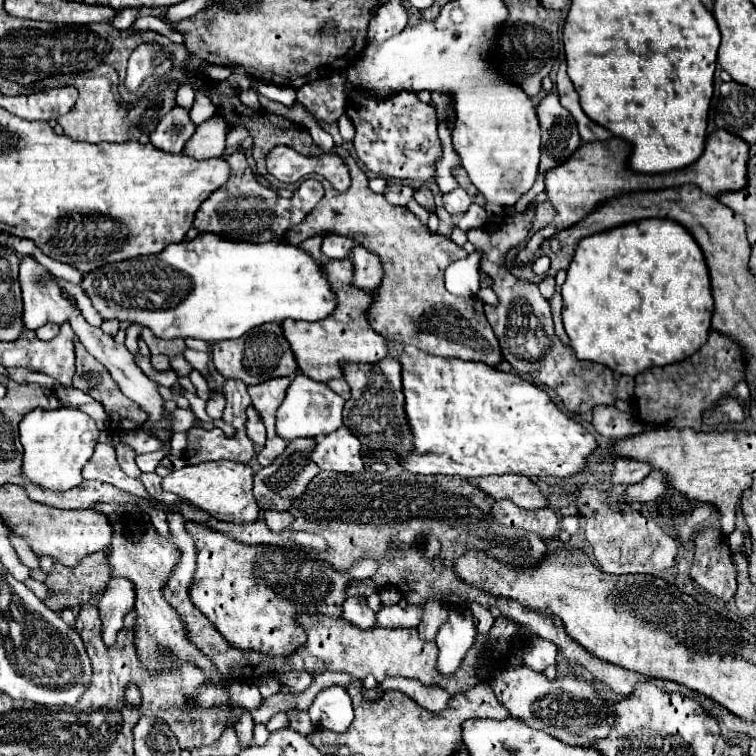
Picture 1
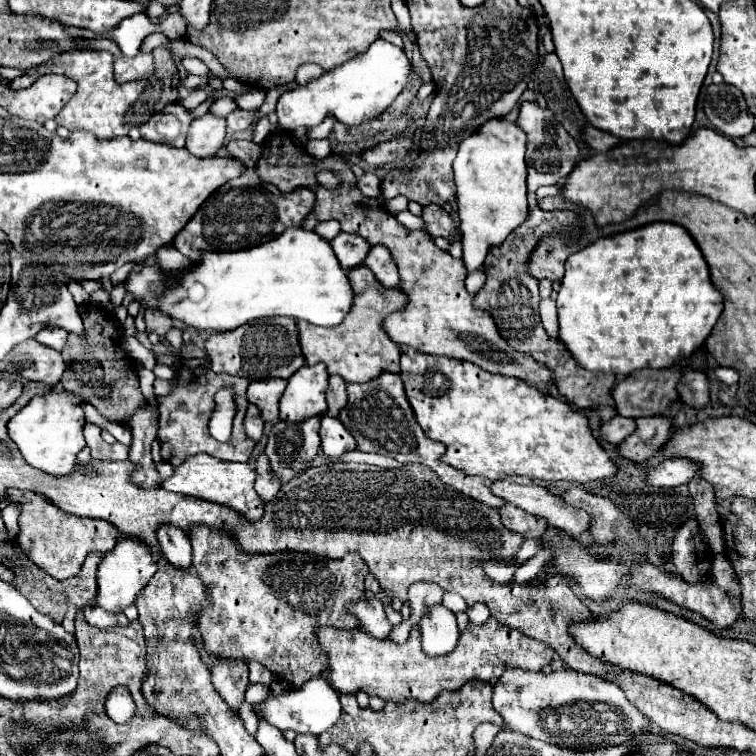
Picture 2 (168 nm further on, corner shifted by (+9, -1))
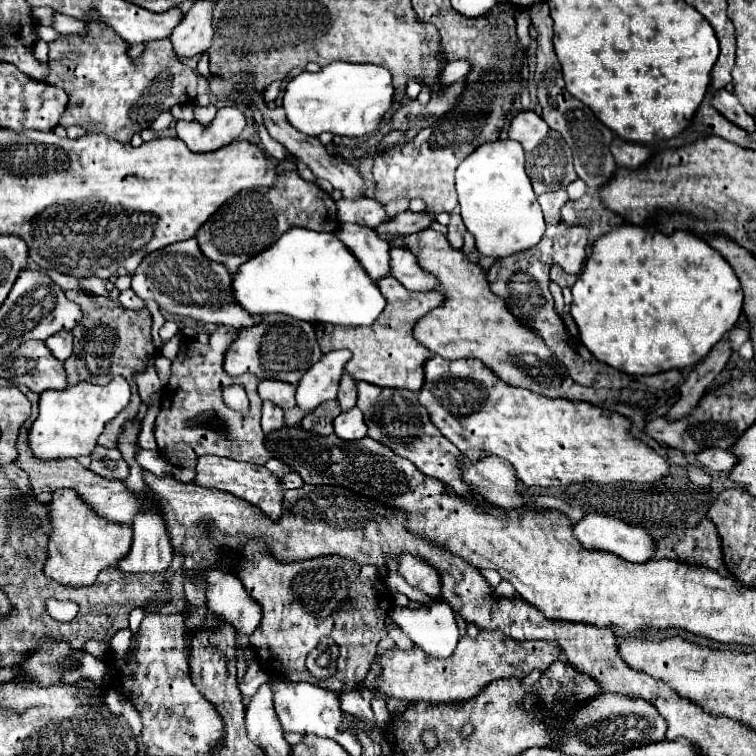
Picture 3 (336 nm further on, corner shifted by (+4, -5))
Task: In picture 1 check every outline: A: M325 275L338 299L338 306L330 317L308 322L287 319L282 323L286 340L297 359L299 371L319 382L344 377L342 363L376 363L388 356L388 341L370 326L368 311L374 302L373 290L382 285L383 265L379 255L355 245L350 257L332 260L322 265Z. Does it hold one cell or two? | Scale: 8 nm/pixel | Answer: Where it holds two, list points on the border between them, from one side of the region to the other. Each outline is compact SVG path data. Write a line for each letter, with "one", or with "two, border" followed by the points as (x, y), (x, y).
A: two, border (350, 257), (349, 259), (353, 263), (353, 283), (371, 291)

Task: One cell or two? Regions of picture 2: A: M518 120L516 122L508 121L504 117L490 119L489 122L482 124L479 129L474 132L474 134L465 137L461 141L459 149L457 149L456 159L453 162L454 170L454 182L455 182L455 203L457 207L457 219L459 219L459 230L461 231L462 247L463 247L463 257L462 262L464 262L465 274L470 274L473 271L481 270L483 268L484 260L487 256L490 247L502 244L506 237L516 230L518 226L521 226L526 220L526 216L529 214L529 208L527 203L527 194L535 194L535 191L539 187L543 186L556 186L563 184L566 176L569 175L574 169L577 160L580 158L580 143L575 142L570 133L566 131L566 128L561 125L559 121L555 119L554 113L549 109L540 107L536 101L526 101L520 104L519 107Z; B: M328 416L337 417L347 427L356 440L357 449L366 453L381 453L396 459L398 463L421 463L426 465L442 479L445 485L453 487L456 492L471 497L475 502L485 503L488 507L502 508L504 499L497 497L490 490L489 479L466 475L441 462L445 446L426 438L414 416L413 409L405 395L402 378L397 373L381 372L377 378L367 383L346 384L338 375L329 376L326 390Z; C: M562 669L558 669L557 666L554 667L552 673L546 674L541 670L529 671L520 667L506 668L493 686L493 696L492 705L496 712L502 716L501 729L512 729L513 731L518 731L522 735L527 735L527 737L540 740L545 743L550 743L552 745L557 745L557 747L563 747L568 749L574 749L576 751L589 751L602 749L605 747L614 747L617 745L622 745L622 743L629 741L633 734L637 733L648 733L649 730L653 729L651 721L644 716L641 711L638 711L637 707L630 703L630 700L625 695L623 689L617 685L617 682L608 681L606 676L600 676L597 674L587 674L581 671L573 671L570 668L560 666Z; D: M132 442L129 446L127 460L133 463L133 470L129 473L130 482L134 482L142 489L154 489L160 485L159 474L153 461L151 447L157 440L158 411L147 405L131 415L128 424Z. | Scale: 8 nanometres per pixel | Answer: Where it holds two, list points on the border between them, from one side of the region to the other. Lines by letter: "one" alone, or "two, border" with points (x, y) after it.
A: two, border (514, 122), (526, 136), (524, 160), (527, 170), (527, 193)
B: two, border (347, 384), (346, 402), (337, 413), (338, 415)
C: one
D: one

